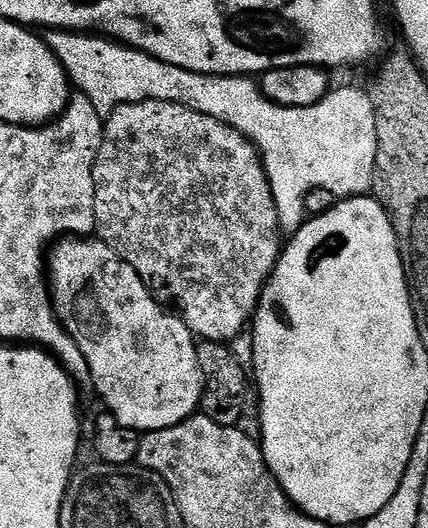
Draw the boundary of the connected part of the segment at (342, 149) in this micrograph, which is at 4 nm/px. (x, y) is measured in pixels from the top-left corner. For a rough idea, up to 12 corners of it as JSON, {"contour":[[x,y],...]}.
{"contour":[[50,30],[81,95],[176,102],[253,140],[283,233],[306,195],[365,196],[370,93],[285,108],[248,76],[205,76],[101,34]]}

